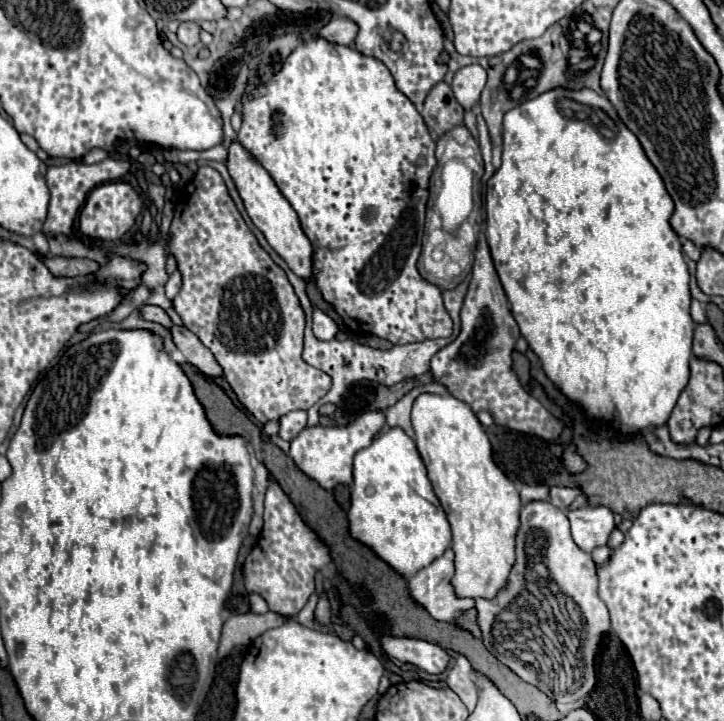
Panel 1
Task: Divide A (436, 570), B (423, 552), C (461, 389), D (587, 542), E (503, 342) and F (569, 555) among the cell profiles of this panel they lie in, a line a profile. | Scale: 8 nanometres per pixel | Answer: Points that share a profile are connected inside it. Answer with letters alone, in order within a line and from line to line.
A
B
C E
D
F

